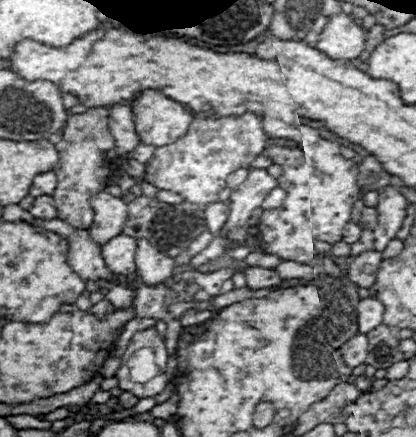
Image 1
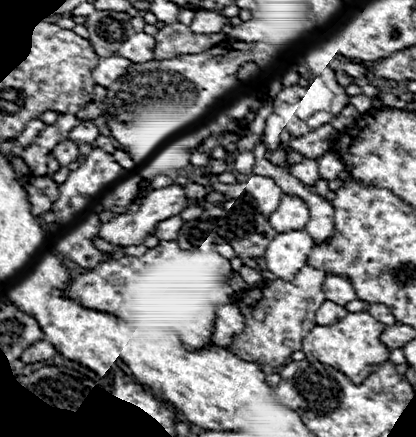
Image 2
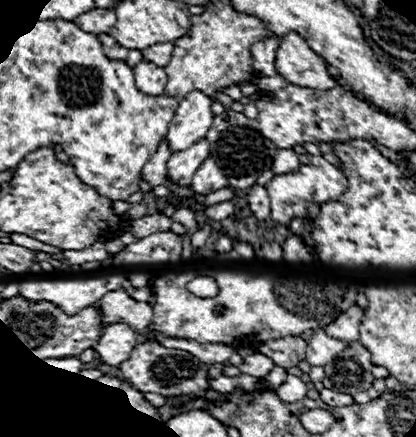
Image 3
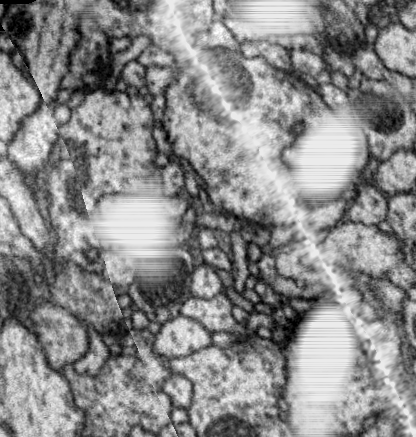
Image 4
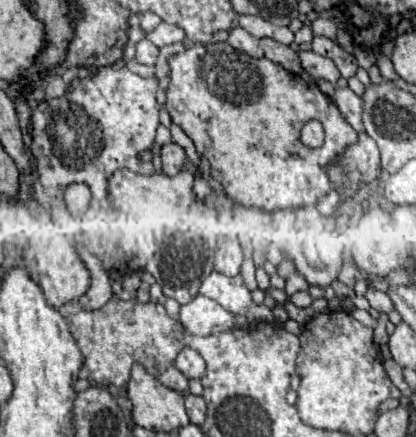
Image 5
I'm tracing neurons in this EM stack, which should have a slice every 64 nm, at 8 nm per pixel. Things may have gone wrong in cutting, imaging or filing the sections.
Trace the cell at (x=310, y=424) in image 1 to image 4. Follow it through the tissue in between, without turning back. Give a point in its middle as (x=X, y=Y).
(x=277, y=57)

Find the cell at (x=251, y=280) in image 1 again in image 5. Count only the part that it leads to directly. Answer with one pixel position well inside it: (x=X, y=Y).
(x=173, y=157)

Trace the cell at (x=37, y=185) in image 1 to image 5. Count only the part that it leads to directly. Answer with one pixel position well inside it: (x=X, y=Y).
(x=173, y=379)

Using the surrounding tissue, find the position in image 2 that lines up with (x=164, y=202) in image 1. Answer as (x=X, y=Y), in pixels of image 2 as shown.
(x=226, y=242)

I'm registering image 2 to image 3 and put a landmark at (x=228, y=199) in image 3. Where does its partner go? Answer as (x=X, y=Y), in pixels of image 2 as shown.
(x=225, y=191)

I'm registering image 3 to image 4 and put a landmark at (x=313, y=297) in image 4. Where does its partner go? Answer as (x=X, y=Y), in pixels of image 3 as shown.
(x=118, y=252)

